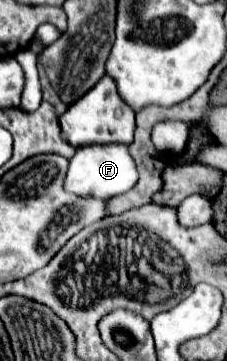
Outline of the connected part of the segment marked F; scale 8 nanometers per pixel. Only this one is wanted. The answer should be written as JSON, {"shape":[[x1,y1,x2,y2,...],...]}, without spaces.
{"shape":[[121,143,83,145,83,147,77,147,77,153,71,159,71,165,65,177,65,189,81,197,105,199,105,197,115,197,129,191,137,183,137,179,139,177,137,177,135,161,127,145,121,145]]}

